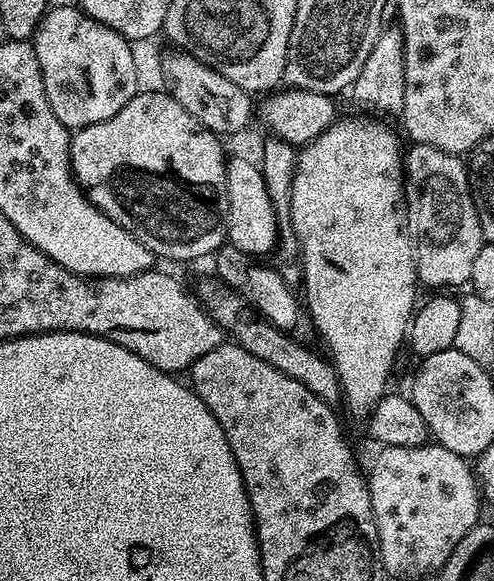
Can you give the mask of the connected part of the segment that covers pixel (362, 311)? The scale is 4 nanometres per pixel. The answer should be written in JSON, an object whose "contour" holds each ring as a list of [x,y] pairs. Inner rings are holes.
{"contour":[[[337,119],[324,133],[303,145],[296,158],[290,194],[290,223],[302,253],[302,300],[307,315],[308,312],[312,315],[313,326],[328,343],[326,356],[340,380],[343,406],[348,407],[350,415],[362,418],[367,417],[389,391],[388,379],[418,304],[416,258],[409,233],[402,223],[405,198],[401,137],[398,132],[396,137],[394,129],[379,124],[384,123],[379,119],[368,119],[372,120]]]}

